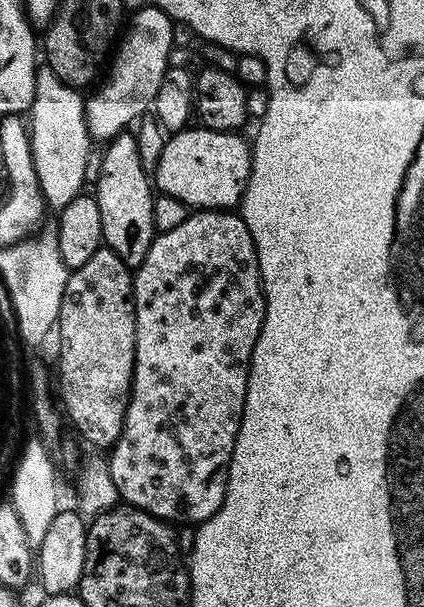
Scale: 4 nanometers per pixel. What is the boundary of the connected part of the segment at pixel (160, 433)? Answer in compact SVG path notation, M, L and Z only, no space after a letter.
M200 209L189 214L188 219L182 221L182 225L178 225L175 229L159 232L150 245L150 253L146 253L142 265L135 268L132 295L136 298L136 364L132 378L132 396L126 409L124 432L118 436L116 444L106 455L110 477L114 477L114 485L118 485L120 498L127 506L137 507L176 525L199 525L206 522L214 513L218 513L224 500L228 484L228 466L232 460L234 441L238 437L246 405L248 370L252 367L254 345L264 324L264 282L260 280L254 237L250 237L250 229L246 229L244 218L228 209Z

